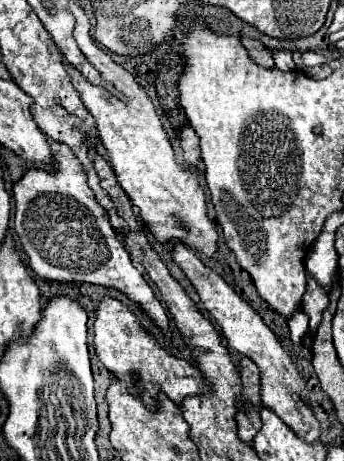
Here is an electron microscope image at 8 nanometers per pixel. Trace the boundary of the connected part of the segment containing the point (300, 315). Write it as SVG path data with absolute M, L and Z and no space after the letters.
M298 310L298 312L290 318L288 326L290 326L290 336L292 336L294 346L300 346L302 340L304 340L304 336L308 334L308 316L306 316L302 310Z

